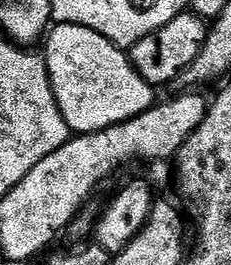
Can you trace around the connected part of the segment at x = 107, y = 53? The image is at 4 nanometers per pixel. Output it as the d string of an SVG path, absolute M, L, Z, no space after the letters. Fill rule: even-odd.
M53 24L46 34L48 46L42 49L42 56L48 64L48 74L52 90L56 96L58 107L66 119L69 130L73 134L97 133L120 125L123 121L134 119L151 109L154 104L154 87L132 65L131 56L110 39L98 35L98 31L90 31L90 27L77 25Z

